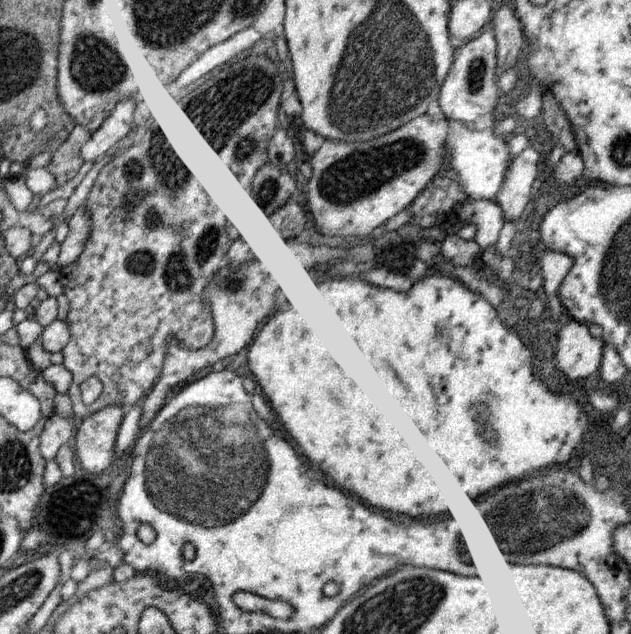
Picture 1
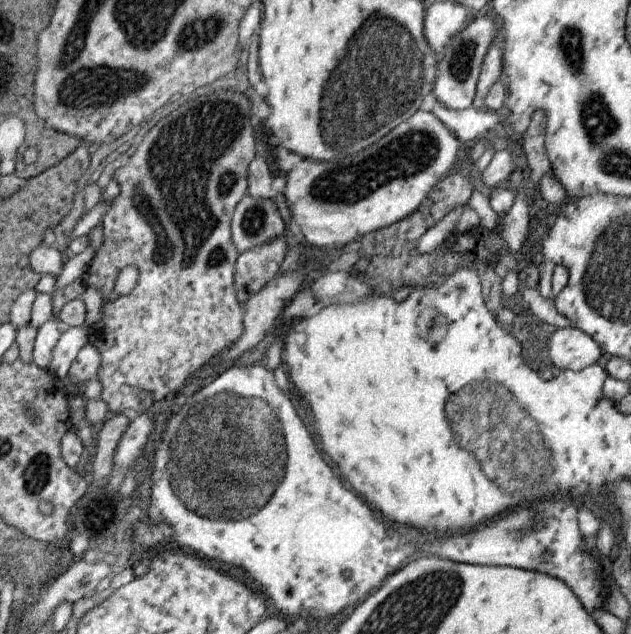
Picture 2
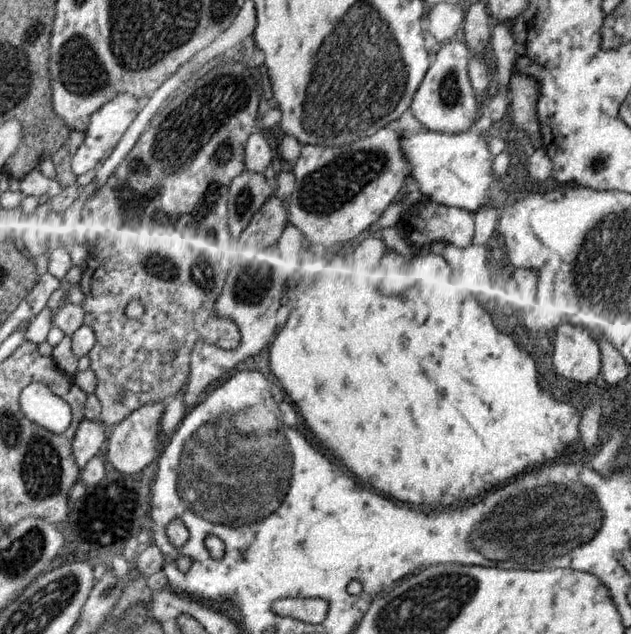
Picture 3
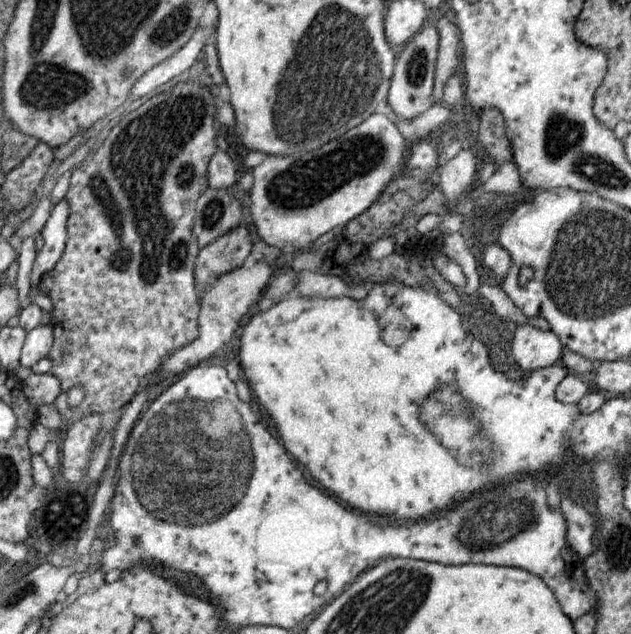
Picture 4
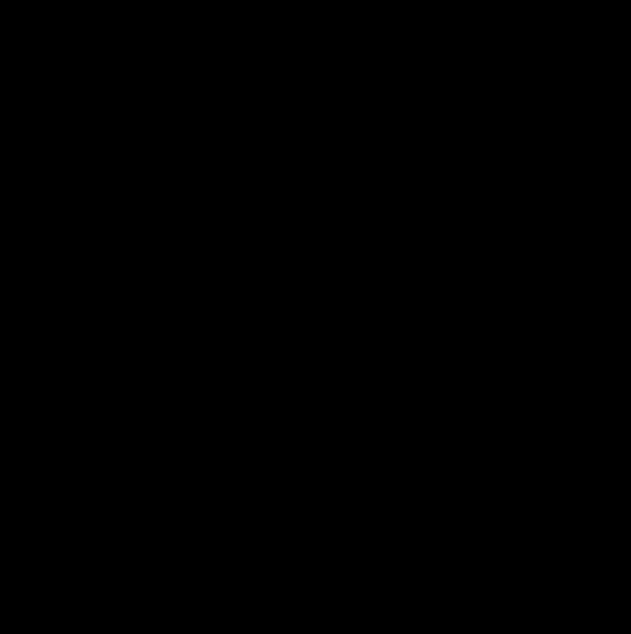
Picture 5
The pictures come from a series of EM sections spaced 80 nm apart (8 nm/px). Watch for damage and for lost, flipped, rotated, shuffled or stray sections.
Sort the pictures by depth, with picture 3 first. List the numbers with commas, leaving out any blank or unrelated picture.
3, 1, 4, 2

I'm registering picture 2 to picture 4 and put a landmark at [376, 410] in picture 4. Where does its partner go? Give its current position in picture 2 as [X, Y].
[412, 411]

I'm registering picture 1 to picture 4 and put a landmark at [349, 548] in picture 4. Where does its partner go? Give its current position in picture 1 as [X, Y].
[364, 552]

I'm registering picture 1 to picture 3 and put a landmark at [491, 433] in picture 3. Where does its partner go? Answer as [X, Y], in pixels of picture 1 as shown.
[483, 430]

